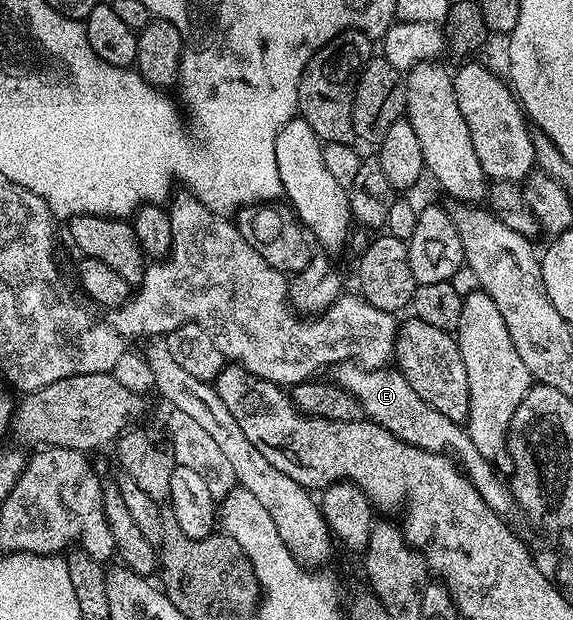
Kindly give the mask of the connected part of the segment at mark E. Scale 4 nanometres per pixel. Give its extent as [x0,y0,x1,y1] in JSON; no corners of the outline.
[333,361,516,517]

